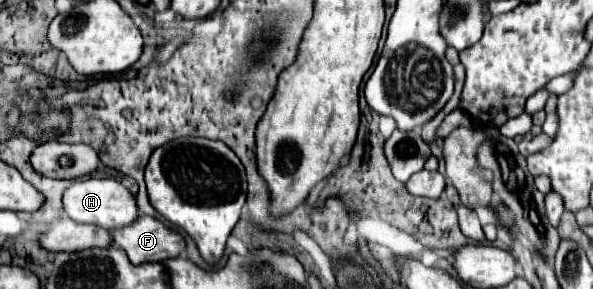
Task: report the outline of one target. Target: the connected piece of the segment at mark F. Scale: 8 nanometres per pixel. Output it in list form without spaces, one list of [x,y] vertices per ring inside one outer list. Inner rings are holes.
[[[140,216],[134,224],[120,228],[116,232],[112,232],[112,242],[116,246],[120,246],[122,250],[126,250],[128,258],[132,264],[144,264],[144,262],[166,262],[170,258],[180,256],[186,250],[186,240],[180,232],[170,230],[166,224],[162,224],[156,218],[150,216]]]

